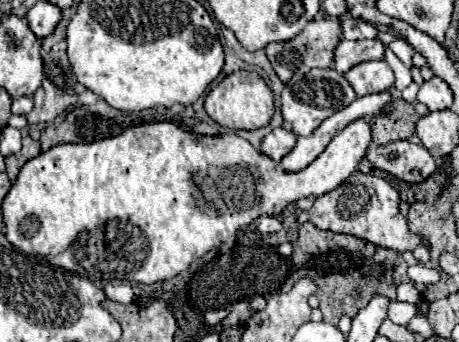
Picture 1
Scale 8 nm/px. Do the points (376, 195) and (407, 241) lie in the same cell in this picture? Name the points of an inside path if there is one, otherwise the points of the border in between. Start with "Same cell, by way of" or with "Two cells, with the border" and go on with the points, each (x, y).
Same cell, by way of (385, 225)

